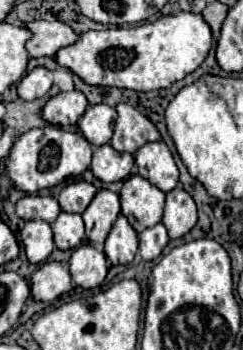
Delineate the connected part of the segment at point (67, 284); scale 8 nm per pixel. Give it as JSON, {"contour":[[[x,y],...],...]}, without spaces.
{"contour":[[[43,263],[31,277],[31,297],[35,301],[55,301],[57,297],[71,291],[71,275],[69,271],[57,263]]]}

